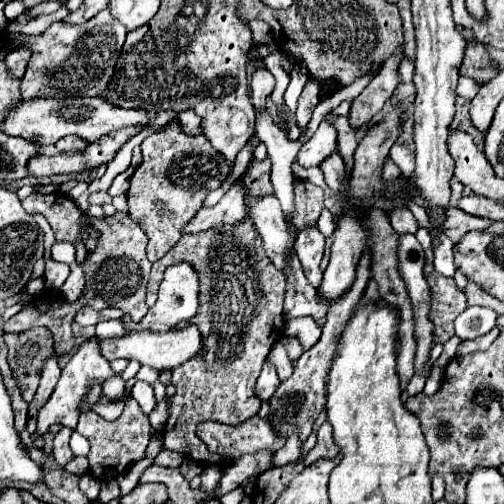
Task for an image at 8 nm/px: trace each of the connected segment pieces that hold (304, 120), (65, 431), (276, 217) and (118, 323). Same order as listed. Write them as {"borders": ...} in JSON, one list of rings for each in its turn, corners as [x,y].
{"borders":[[[[308,80],[302,88],[302,94],[300,94],[300,100],[298,100],[298,108],[296,108],[296,120],[298,120],[298,126],[300,130],[304,130],[304,126],[308,124],[314,108],[318,106],[320,102],[320,82],[318,80]]],[[[62,427],[53,440],[53,455],[58,466],[62,469],[70,462],[70,456],[74,456],[68,446],[71,434],[72,431],[69,428]]],[[[260,194],[260,196],[248,196],[248,208],[250,218],[262,236],[262,246],[266,256],[282,270],[286,264],[286,250],[292,248],[294,242],[286,238],[286,216],[282,214],[280,202],[272,194]]],[[[116,318],[116,320],[106,320],[106,322],[100,322],[96,326],[96,336],[100,340],[112,340],[112,338],[120,338],[120,336],[126,336],[128,330],[124,330],[124,320],[122,318]]]]}

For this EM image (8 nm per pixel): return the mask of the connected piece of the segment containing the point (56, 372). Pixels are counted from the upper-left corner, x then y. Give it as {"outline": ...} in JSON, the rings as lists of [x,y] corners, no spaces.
{"outline":[[[54,354],[54,356],[50,356],[50,358],[44,362],[40,388],[36,390],[36,396],[34,396],[34,400],[30,402],[28,412],[36,414],[36,412],[46,404],[46,400],[50,398],[50,394],[52,394],[56,382],[58,382],[58,378],[60,378],[60,372],[62,372],[62,370],[60,370],[60,366],[58,366],[58,356]]]}

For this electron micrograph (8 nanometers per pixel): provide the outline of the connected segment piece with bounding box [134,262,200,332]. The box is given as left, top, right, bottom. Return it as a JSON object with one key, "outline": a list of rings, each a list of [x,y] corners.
{"outline":[[[176,262],[172,266],[166,268],[164,272],[164,280],[160,284],[158,290],[158,300],[156,304],[148,310],[148,314],[134,324],[134,330],[152,330],[152,332],[160,332],[160,330],[174,330],[178,328],[180,322],[190,320],[196,316],[198,312],[198,272],[194,270],[194,266],[190,262]]]}

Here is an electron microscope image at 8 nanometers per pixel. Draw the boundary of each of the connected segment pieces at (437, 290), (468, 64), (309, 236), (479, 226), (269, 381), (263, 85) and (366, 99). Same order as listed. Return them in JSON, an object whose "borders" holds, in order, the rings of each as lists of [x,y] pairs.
{"borders":[[[[430,262],[424,266],[426,280],[432,290],[432,312],[430,320],[434,322],[434,342],[448,342],[454,336],[454,320],[466,308],[466,296],[456,286],[454,278],[444,278],[434,270]]],[[[468,40],[464,60],[462,60],[462,66],[460,66],[460,74],[474,78],[474,80],[480,80],[480,82],[488,82],[490,78],[494,78],[496,72],[498,72],[496,64],[492,64],[488,60],[484,46],[478,44],[476,40]]],[[[306,226],[298,232],[296,238],[296,254],[302,262],[304,274],[310,280],[314,288],[320,286],[322,280],[322,270],[320,270],[320,260],[324,256],[324,234],[318,230],[318,226]]],[[[448,206],[448,210],[446,210],[446,222],[444,222],[444,234],[452,242],[460,242],[466,236],[466,232],[470,232],[470,230],[484,230],[490,224],[492,224],[492,220],[488,220],[488,218],[472,216],[472,214],[462,212],[460,208]]],[[[264,362],[264,368],[262,368],[262,372],[260,372],[258,380],[256,380],[256,394],[258,394],[258,398],[260,400],[268,400],[274,394],[274,390],[278,388],[278,382],[280,380],[278,380],[278,374],[276,374],[274,366]]],[[[256,70],[252,76],[252,82],[250,82],[250,88],[252,88],[256,112],[266,110],[266,98],[274,90],[274,76],[268,70]]],[[[398,48],[382,66],[382,70],[372,78],[372,82],[352,100],[352,110],[350,110],[350,126],[358,128],[370,122],[380,108],[388,102],[392,96],[396,84],[398,84],[398,68],[400,62],[404,60],[404,52]]]]}

